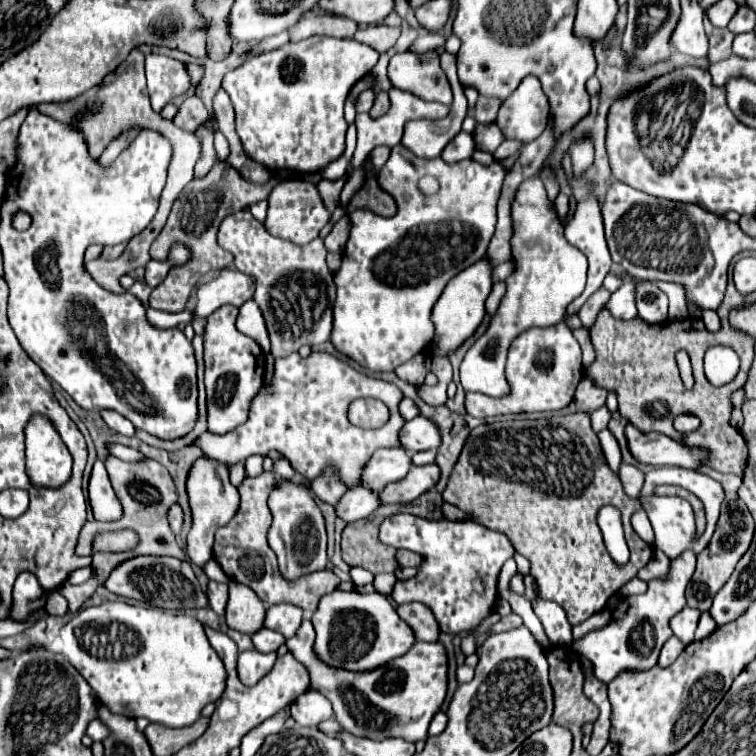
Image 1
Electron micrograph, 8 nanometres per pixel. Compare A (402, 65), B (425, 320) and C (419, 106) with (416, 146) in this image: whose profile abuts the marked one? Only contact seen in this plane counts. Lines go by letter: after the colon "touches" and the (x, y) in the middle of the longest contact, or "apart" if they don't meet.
A: touches (446, 79)
B: touches (417, 155)
C: touches (423, 118)

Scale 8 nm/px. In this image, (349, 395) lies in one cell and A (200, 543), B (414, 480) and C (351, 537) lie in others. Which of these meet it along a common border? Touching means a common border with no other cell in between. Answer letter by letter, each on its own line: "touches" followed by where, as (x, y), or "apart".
A: touches (217, 461)
B: apart
C: apart

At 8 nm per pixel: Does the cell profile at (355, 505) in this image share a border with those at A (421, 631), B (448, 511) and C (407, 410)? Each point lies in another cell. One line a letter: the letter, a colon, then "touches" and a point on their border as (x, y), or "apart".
A: apart
B: apart
C: apart

